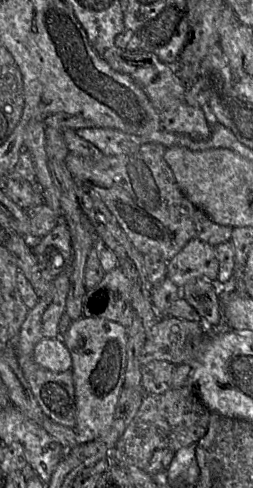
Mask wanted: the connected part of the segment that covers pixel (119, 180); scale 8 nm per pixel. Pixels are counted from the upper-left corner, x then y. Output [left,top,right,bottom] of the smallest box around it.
[65,143,233,261]

